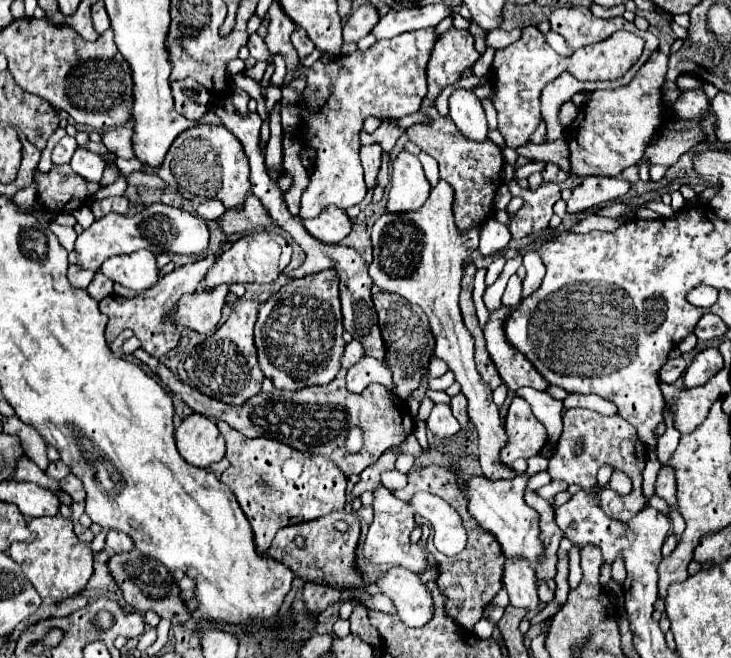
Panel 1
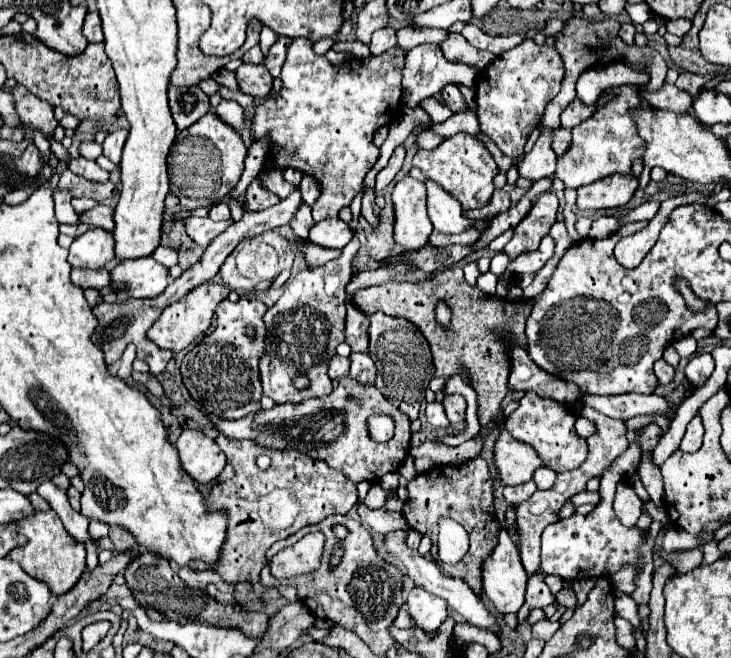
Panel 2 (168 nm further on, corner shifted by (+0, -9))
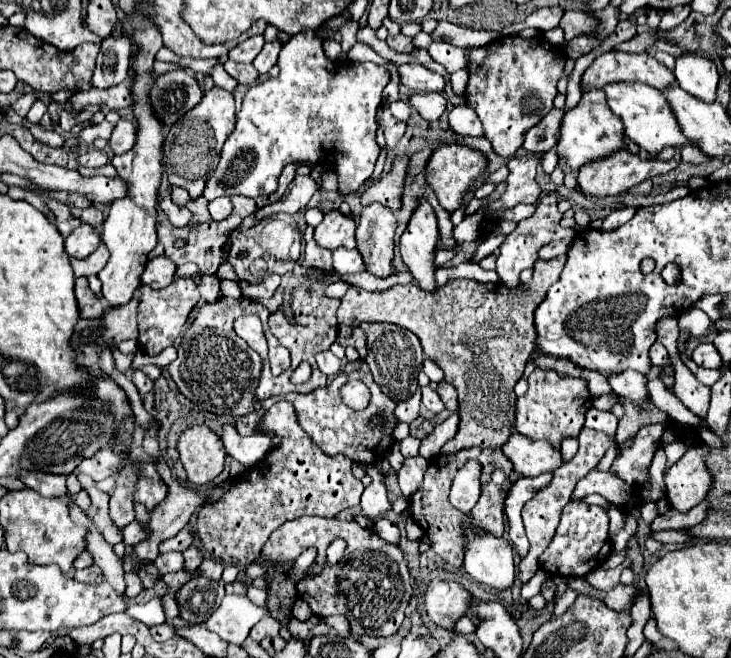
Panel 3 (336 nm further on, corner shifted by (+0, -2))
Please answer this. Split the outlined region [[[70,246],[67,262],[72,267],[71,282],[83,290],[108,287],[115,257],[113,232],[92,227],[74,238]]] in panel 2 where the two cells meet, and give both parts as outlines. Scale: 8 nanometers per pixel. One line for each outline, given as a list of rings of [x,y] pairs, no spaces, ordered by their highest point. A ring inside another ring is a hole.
[[[92,227],[74,238],[68,248],[67,262],[72,268],[97,270],[113,263],[115,243],[113,232]]]
[[[107,265],[107,267],[101,267],[101,269],[79,269],[72,268],[70,271],[70,279],[74,285],[81,287],[81,289],[98,289],[108,287],[111,282],[110,273],[113,265]]]

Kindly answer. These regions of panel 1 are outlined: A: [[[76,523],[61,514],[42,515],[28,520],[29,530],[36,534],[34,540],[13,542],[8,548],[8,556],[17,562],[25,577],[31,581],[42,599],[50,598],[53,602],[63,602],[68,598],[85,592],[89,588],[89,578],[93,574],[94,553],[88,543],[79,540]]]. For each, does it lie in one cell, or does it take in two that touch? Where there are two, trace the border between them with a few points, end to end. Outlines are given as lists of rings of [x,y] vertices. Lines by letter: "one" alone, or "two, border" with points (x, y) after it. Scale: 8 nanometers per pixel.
A: one

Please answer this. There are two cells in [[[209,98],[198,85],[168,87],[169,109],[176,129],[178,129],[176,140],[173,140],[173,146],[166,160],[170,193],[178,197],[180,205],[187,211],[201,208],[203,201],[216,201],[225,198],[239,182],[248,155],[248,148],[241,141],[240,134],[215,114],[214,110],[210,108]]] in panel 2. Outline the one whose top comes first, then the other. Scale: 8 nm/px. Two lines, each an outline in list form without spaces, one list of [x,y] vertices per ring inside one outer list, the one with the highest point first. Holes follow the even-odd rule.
[[[198,85],[169,86],[168,103],[176,129],[183,131],[207,114],[211,110],[209,98]]]
[[[213,109],[187,129],[176,132],[166,164],[170,193],[178,197],[185,210],[199,209],[203,201],[225,198],[236,187],[248,155],[248,148],[243,143],[237,130],[222,121]]]

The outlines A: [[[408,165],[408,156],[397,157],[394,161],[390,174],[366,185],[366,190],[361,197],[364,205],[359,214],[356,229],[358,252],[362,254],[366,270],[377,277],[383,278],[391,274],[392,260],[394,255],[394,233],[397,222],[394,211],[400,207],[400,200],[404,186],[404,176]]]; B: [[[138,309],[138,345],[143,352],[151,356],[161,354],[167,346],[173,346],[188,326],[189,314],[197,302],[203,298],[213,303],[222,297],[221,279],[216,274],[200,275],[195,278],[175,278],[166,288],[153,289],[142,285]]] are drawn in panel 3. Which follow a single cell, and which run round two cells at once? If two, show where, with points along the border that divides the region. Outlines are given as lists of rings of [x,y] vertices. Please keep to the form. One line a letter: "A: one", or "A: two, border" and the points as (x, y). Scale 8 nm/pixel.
A: two, border (364, 206), (375, 201), (394, 210)
B: one

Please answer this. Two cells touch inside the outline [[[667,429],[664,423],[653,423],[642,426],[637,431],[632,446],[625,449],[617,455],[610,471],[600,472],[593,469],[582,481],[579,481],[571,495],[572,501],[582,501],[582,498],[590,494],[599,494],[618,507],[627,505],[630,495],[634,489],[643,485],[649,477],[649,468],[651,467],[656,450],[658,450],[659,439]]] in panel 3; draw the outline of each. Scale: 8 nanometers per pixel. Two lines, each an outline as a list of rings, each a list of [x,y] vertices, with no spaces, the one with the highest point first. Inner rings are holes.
[[[664,423],[642,426],[637,431],[632,446],[616,456],[610,471],[616,472],[633,489],[643,485],[649,477],[649,468],[665,429],[667,426]]]
[[[593,469],[582,481],[579,481],[571,495],[572,501],[582,501],[582,498],[590,494],[599,494],[618,507],[627,505],[630,495],[634,493],[630,486],[617,475],[616,472],[600,472]]]

